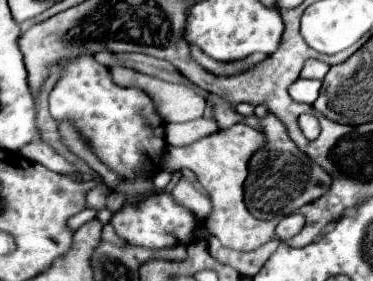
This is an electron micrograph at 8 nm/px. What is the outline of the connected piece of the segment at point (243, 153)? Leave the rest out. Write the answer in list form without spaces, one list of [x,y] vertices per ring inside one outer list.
[[[235,124],[233,128],[219,130],[203,140],[197,140],[195,144],[175,148],[167,146],[163,154],[161,168],[177,172],[181,168],[189,168],[197,174],[197,180],[201,186],[209,192],[213,210],[207,218],[207,230],[223,242],[223,246],[239,252],[249,252],[255,250],[263,244],[277,238],[275,228],[278,220],[256,219],[249,214],[247,208],[243,208],[243,170],[247,170],[247,162],[253,156],[257,148],[263,146],[263,134],[249,128],[247,124]]]

